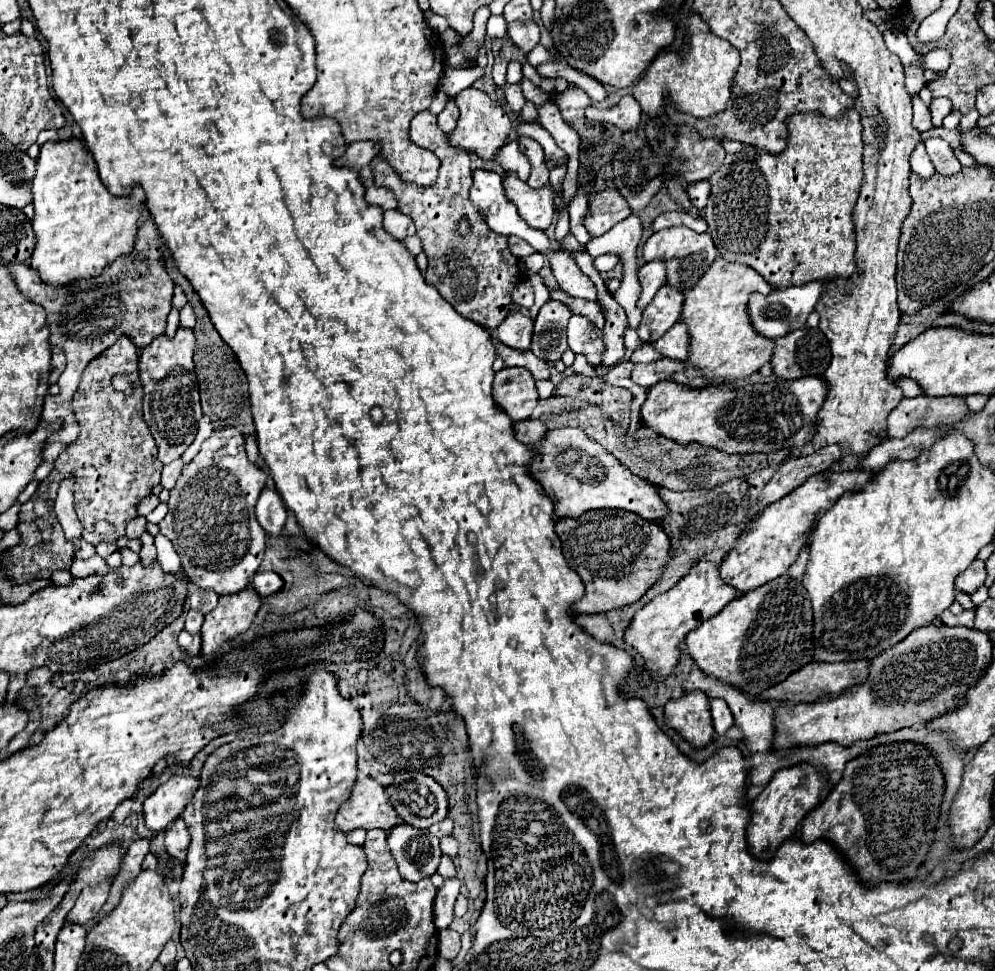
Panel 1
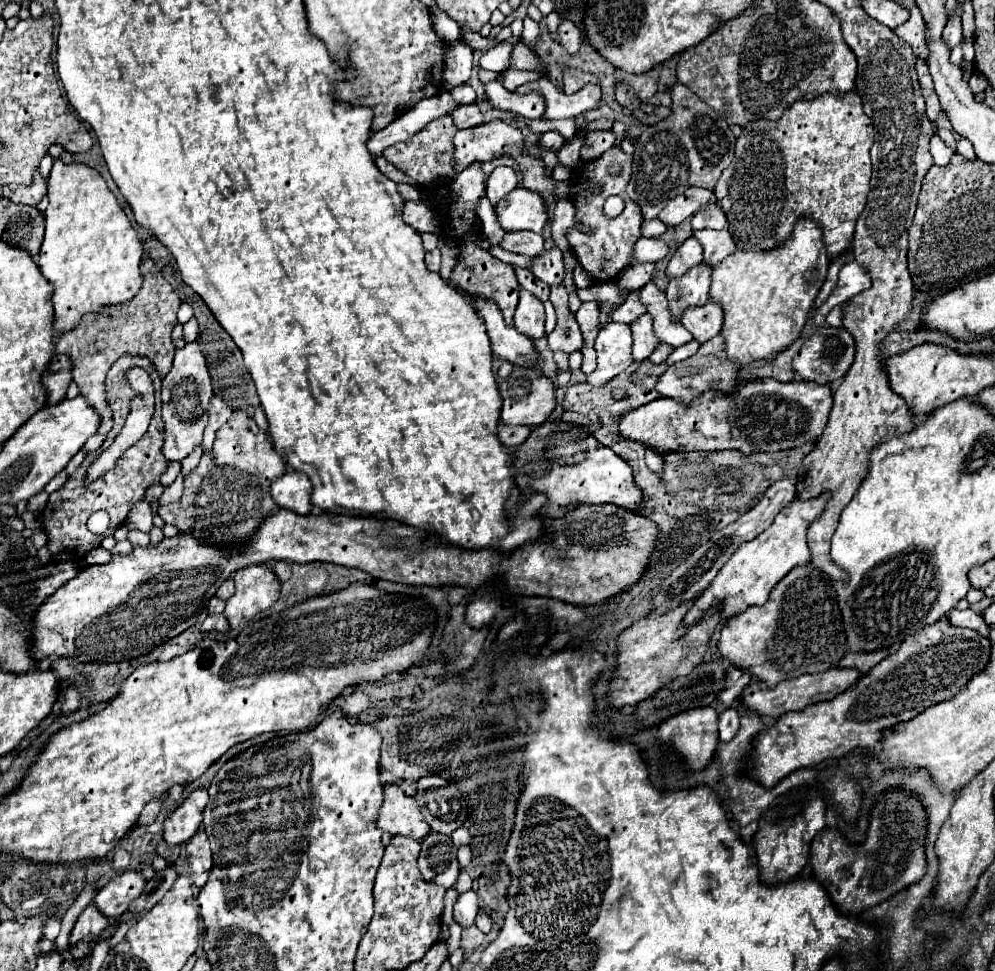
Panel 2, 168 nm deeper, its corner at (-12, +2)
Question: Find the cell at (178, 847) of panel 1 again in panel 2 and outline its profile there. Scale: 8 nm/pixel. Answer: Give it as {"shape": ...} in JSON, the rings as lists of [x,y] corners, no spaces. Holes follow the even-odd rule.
{"shape":[[[199,831],[193,839],[187,843],[187,859],[189,859],[189,875],[193,877],[193,883],[201,889],[209,873],[213,869],[213,853],[209,847],[209,839],[203,831]]]}

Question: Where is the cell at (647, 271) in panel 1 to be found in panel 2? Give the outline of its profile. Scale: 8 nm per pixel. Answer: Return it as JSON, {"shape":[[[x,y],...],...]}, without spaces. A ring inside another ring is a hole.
{"shape":[[[689,237],[671,257],[671,263],[667,267],[667,275],[681,277],[699,263],[703,263],[703,247],[695,237]]]}

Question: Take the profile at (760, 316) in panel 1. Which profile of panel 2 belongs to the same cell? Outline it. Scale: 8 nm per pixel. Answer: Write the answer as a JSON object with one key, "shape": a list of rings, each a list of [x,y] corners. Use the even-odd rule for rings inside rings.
{"shape":[[[849,261],[841,273],[839,273],[839,287],[833,291],[833,297],[829,297],[829,301],[825,305],[821,305],[821,311],[817,311],[813,315],[813,323],[817,327],[821,327],[825,323],[825,317],[827,313],[835,307],[835,305],[841,305],[845,301],[849,301],[851,297],[863,293],[865,289],[871,287],[871,277],[869,277],[869,271],[865,267],[861,267],[857,261]]]}

